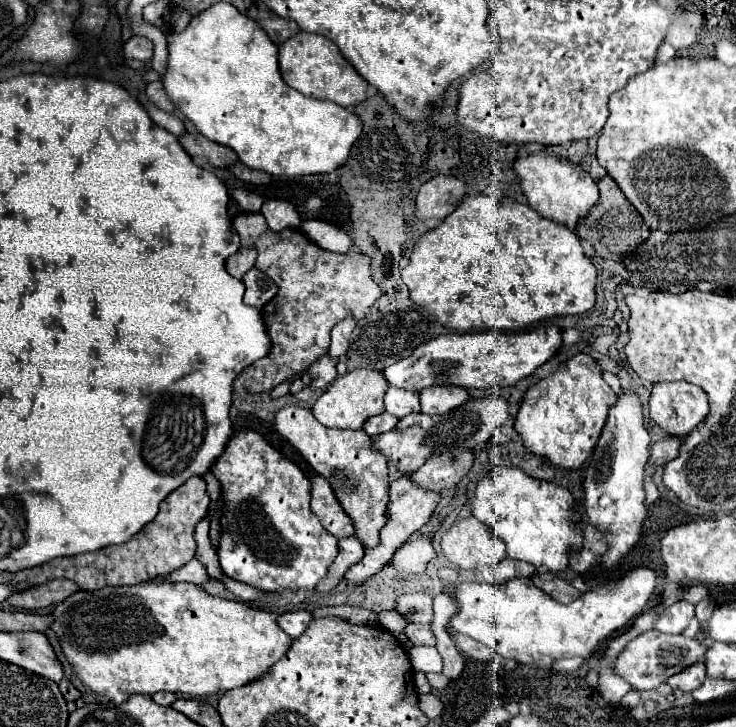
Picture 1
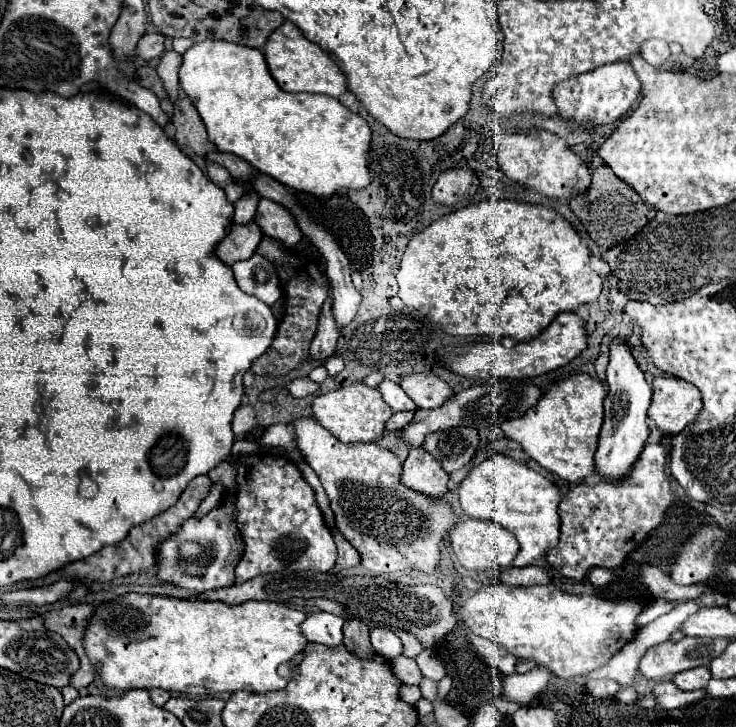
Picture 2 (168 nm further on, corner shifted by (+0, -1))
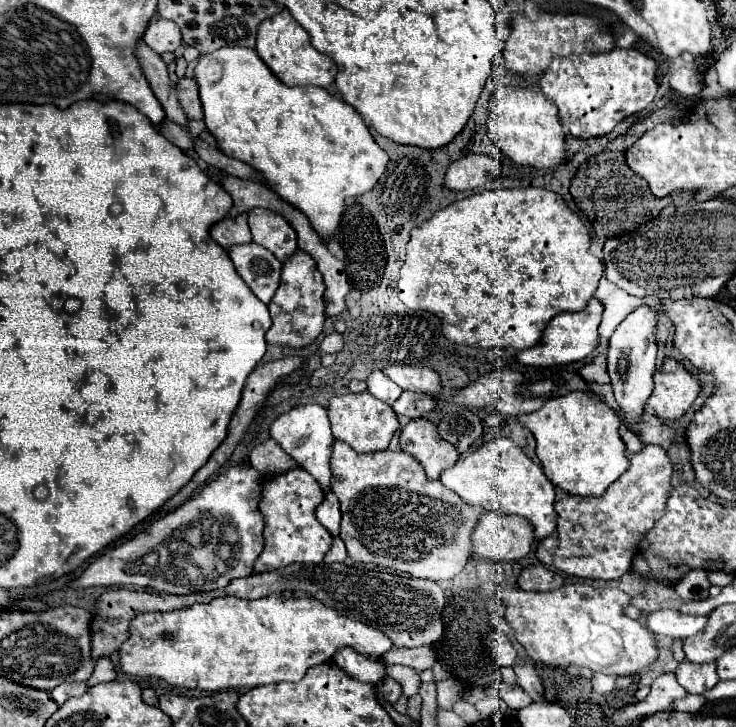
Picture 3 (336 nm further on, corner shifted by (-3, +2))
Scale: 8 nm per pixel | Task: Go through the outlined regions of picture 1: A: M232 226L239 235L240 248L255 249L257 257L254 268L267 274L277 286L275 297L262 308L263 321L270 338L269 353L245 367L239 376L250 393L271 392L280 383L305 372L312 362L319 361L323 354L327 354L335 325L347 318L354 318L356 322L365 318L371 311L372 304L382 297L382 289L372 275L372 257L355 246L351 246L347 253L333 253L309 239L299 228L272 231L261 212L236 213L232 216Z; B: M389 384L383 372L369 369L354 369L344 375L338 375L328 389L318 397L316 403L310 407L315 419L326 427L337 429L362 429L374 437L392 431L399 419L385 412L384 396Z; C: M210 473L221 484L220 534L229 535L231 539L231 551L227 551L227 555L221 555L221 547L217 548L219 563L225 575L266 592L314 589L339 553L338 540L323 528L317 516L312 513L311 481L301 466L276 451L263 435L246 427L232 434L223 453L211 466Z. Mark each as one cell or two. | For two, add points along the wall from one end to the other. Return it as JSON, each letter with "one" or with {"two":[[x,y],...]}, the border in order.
{"A":"one","B":{"two":[[384,412],[370,416],[362,425],[362,428]]},"C":"one"}

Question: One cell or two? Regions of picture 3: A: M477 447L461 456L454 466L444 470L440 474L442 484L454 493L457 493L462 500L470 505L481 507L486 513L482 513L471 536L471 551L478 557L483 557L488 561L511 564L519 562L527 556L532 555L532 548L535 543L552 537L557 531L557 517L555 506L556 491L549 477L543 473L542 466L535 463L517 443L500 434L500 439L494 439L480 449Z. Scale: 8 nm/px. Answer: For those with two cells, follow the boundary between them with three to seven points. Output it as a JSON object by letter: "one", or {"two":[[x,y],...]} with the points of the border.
{"A":{"two":[[486,511],[493,510],[512,513],[521,517],[532,527],[535,542]]}}

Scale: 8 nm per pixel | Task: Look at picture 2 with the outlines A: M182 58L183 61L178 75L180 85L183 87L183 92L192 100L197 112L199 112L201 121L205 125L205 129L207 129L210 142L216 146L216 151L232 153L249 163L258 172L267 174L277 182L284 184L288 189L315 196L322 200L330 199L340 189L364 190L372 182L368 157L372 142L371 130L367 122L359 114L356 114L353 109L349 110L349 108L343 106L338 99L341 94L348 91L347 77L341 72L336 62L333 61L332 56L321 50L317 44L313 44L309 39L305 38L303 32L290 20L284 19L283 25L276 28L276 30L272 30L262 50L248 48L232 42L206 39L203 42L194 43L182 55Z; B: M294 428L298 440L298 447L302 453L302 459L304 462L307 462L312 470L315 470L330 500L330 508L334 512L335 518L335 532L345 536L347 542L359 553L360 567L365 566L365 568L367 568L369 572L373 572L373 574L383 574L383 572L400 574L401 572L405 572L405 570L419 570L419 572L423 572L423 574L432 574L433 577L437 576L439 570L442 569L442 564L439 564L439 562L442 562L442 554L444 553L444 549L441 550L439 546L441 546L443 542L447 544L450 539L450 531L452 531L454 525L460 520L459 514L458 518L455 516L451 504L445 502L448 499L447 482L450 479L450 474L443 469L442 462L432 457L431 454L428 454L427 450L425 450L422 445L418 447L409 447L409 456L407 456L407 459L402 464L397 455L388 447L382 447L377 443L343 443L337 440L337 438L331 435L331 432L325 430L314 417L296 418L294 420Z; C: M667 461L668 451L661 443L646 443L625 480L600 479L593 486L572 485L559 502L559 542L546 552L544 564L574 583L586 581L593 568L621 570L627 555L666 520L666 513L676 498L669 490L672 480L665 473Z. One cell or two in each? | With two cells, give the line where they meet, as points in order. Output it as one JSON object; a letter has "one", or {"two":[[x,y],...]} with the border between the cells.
{"A":{"two":[[262,50],[268,72],[283,89],[292,92],[325,93],[337,99]]},"B":{"two":[[402,464],[400,475],[402,483],[431,496],[446,496]]},"C":"one"}

